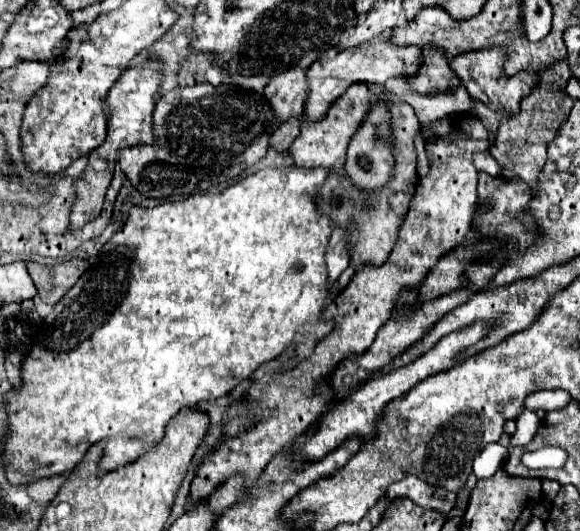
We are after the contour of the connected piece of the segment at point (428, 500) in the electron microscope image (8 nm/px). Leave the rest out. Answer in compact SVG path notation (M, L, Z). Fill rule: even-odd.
M406 474L400 482L392 484L386 490L386 498L410 498L414 504L438 510L440 514L448 514L454 506L454 492L448 492L440 486L430 486L412 474Z

